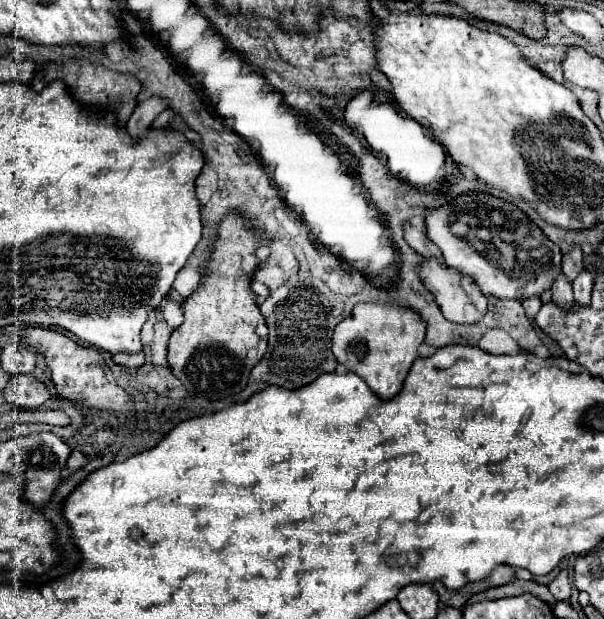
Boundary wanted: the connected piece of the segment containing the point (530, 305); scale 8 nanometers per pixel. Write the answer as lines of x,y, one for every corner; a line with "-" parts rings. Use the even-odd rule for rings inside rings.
527,298
527,300
523,300
523,308
525,308
525,314
527,314
527,318
533,322
535,320
535,316
537,316
537,312
539,312
539,308
541,308
541,300
539,298

